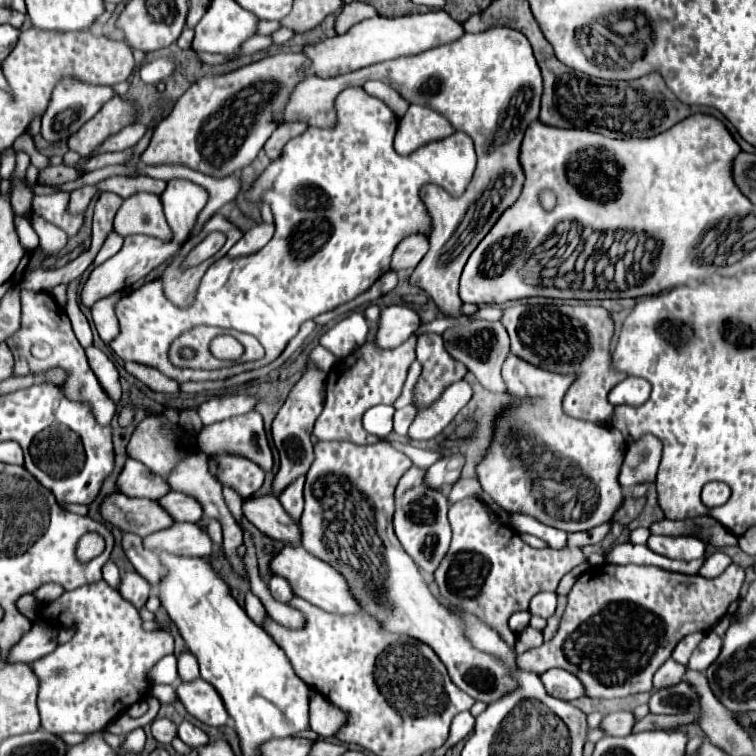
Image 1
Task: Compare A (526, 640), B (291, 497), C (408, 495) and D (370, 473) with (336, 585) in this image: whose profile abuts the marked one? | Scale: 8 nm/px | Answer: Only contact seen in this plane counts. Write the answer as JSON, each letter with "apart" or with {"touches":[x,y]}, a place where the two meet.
{"A":"apart","B":"apart","C":"apart","D":{"touches":[337,572]}}

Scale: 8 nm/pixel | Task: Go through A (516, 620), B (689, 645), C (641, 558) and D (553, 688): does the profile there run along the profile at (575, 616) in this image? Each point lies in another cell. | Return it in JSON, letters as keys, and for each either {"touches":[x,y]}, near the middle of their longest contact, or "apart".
{"A":"apart","B":{"touches":[683,638]},"C":{"touches":[651,565]},"D":{"touches":[569,672]}}

